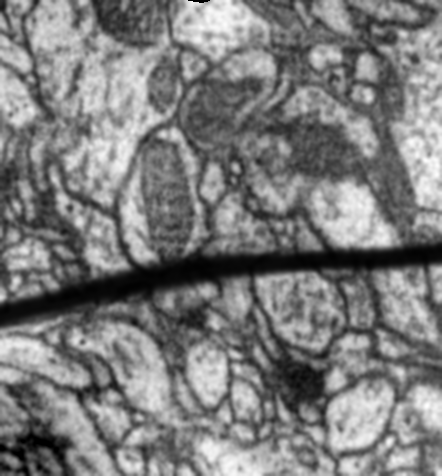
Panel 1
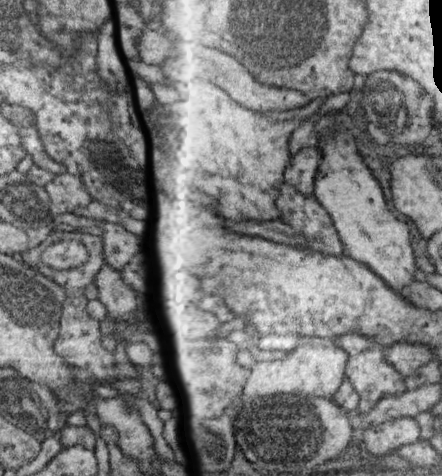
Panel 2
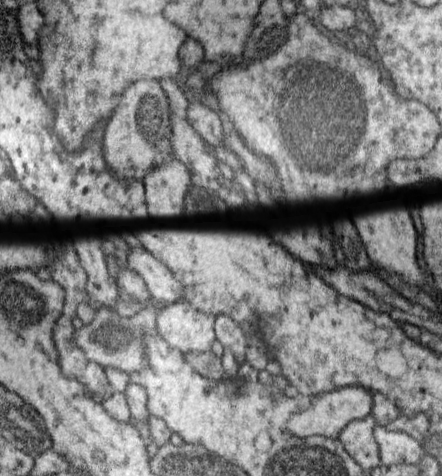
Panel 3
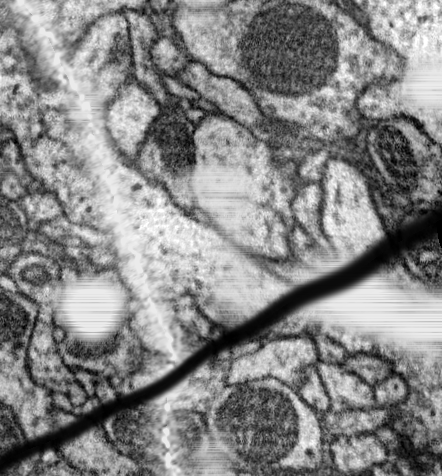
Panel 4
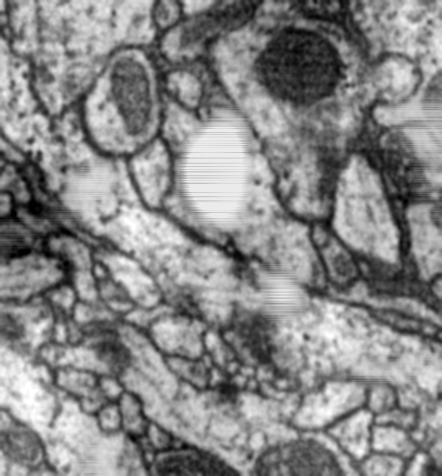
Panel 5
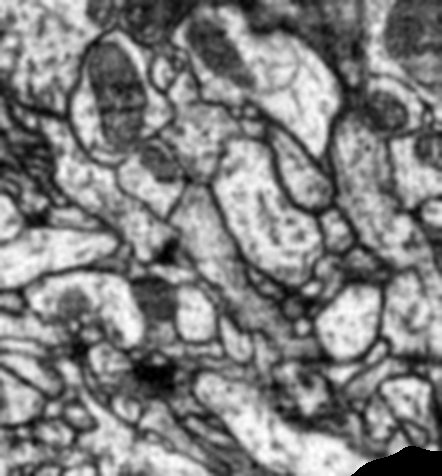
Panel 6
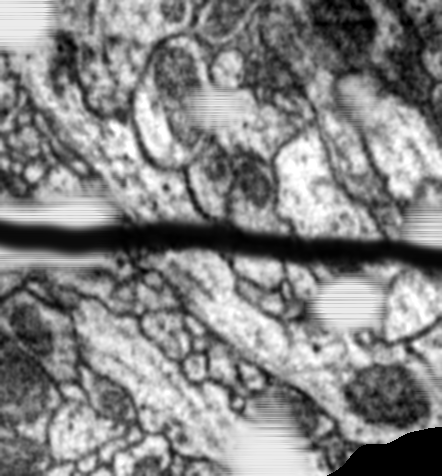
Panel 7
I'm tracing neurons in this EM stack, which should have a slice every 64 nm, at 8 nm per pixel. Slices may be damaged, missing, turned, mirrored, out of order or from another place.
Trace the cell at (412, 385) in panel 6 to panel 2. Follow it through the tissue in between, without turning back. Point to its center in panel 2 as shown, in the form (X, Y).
(371, 374)

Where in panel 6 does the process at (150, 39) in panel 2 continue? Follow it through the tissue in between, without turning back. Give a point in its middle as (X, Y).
(162, 71)

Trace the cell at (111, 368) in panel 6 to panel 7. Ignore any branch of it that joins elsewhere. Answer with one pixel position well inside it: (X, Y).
(168, 328)

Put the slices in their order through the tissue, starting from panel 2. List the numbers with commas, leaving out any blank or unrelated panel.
2, 4, 3, 5, 7, 1, 6

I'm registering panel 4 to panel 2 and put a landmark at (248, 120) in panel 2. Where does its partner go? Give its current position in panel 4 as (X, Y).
(257, 142)

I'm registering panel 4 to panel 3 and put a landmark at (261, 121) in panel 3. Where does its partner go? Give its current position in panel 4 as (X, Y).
(230, 57)

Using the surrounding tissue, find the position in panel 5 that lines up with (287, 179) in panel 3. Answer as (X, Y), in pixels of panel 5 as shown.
(267, 117)

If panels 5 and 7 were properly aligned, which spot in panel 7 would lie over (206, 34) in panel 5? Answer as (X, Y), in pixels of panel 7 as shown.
(244, 2)

